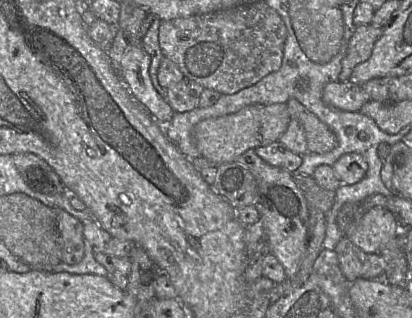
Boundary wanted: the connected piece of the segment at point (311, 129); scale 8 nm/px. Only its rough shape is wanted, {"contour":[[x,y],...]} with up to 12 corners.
{"contour":[[310,111],[299,121],[309,152],[324,154],[337,146],[335,133]]}

